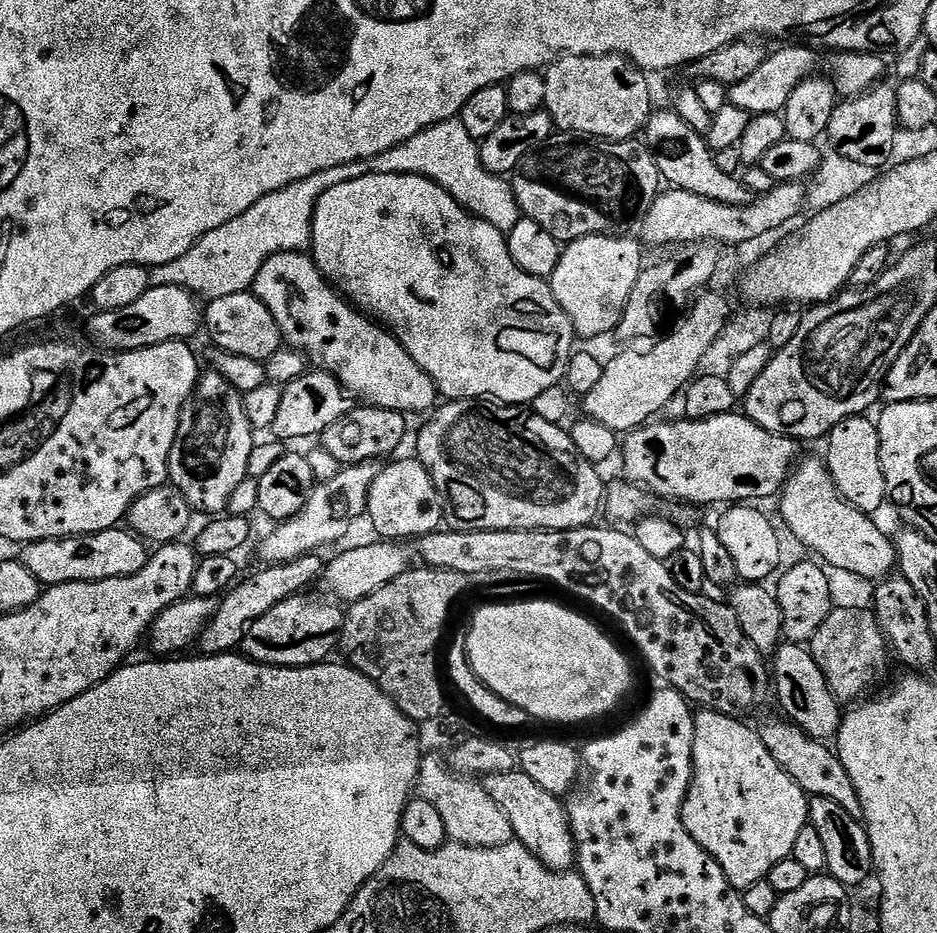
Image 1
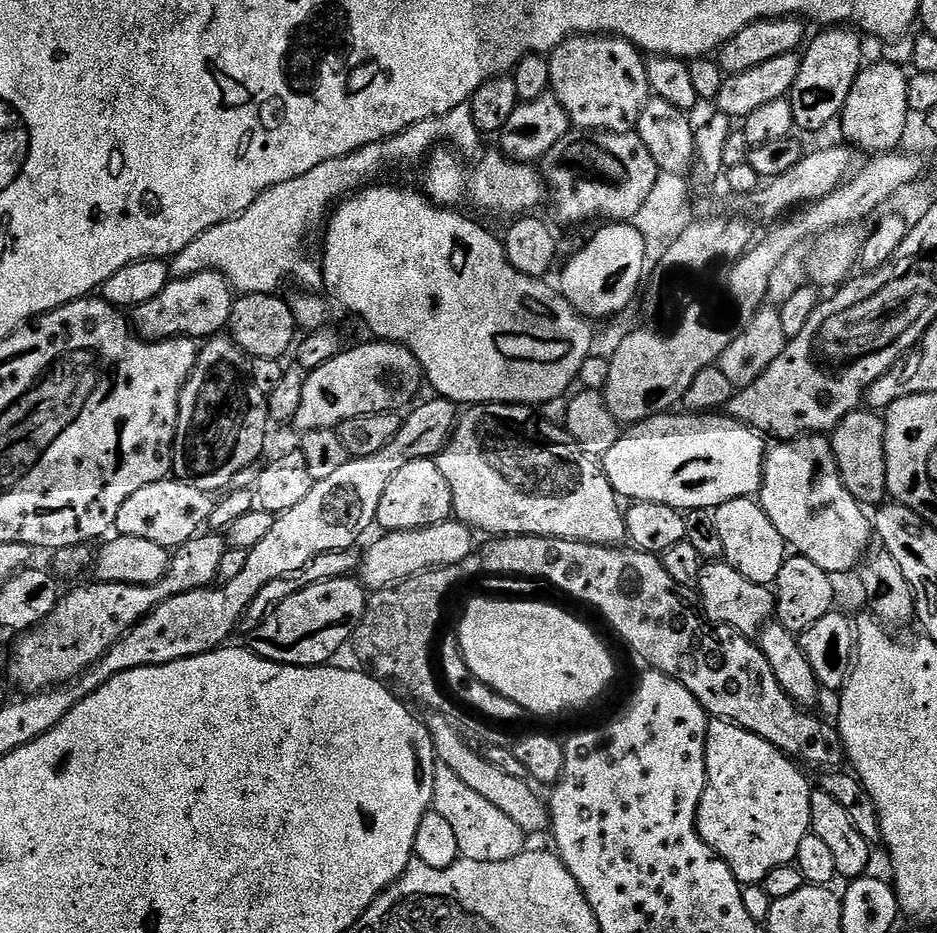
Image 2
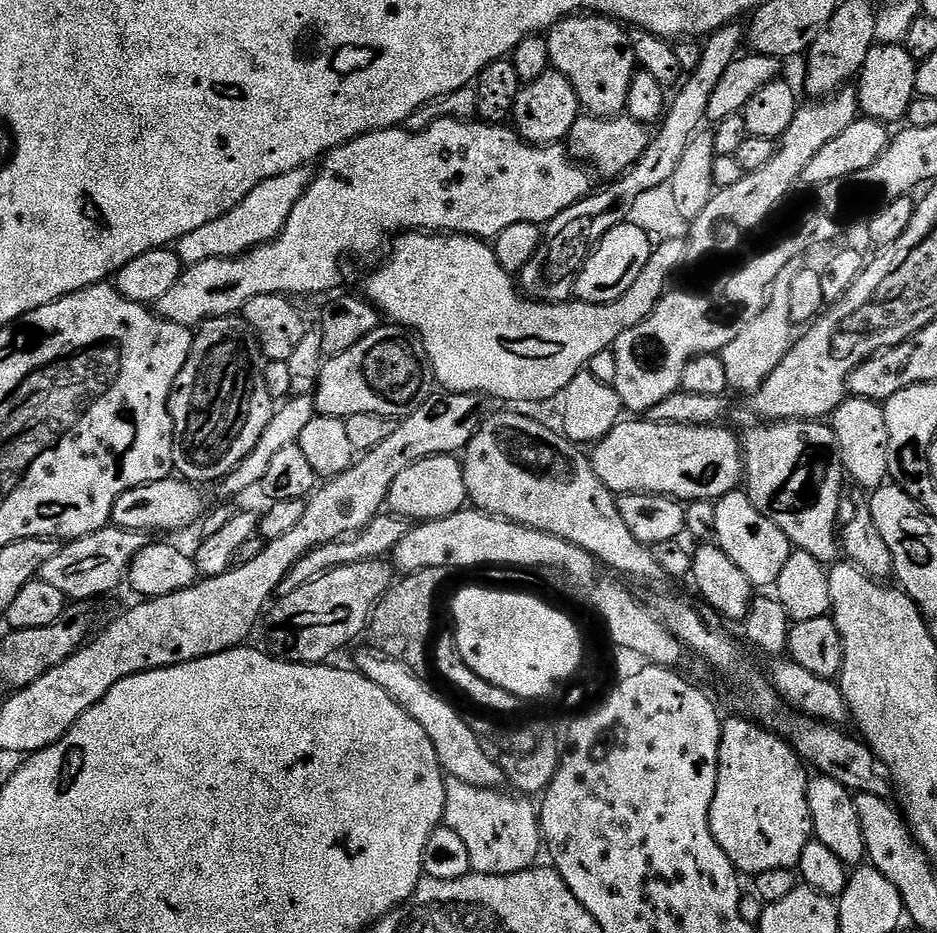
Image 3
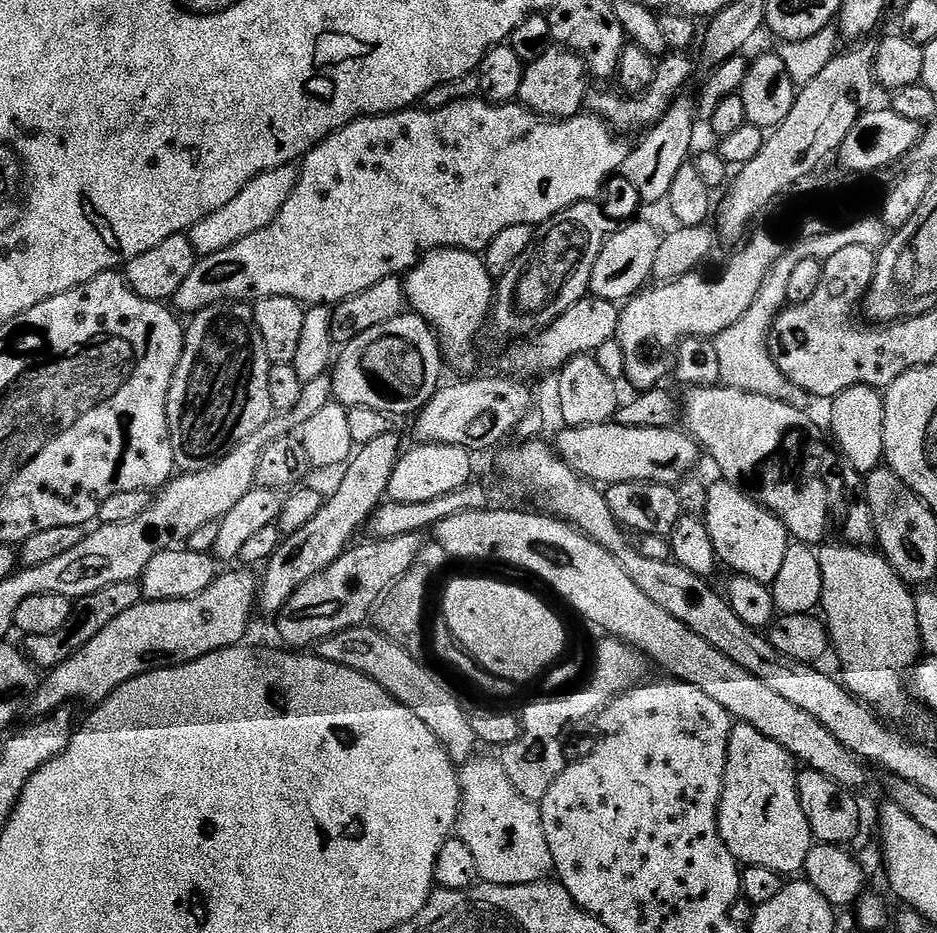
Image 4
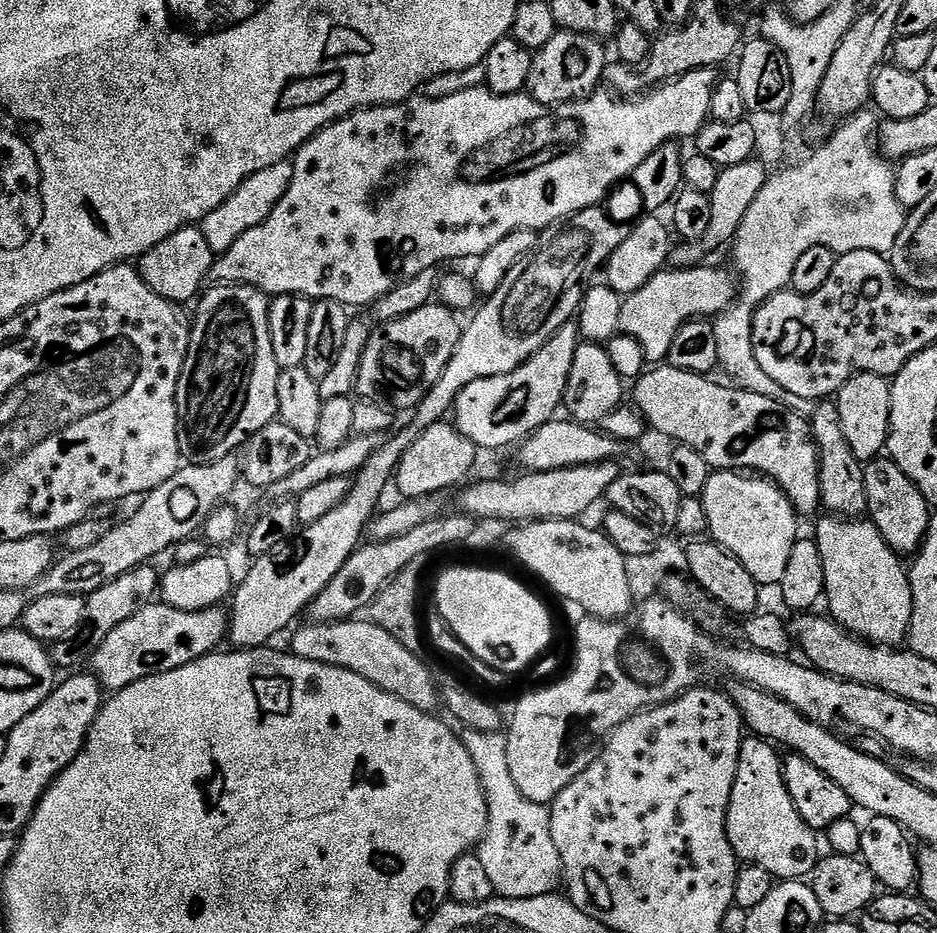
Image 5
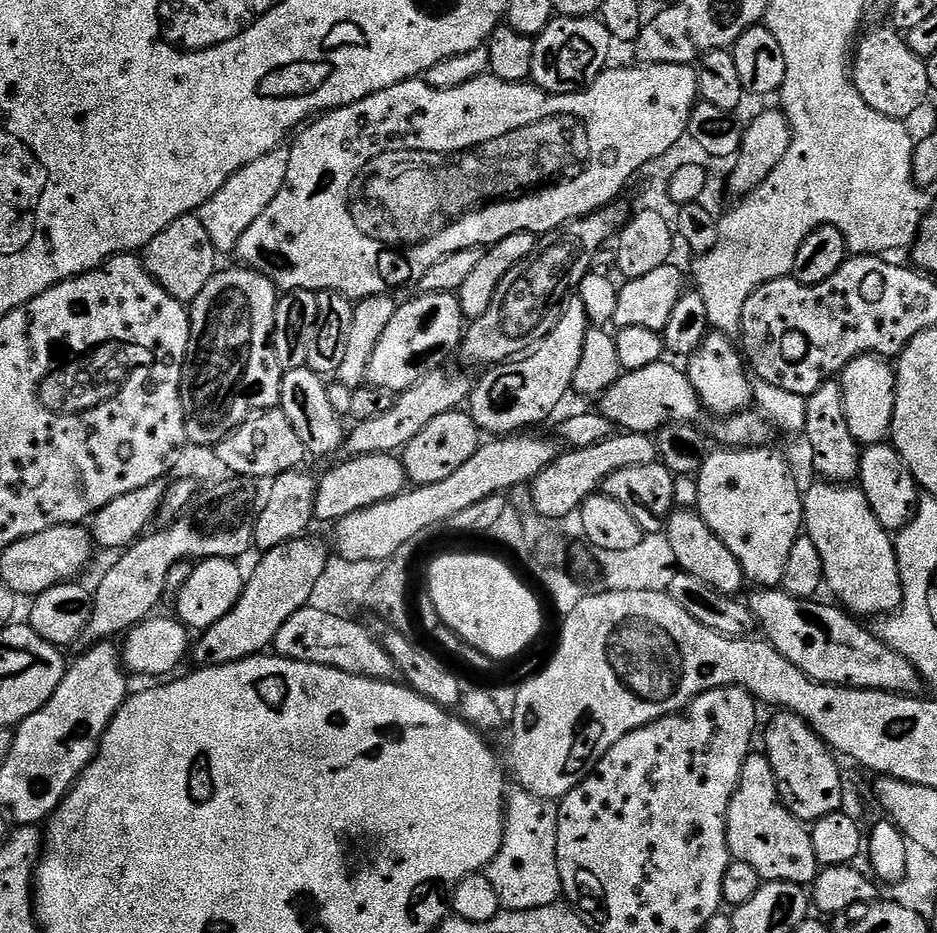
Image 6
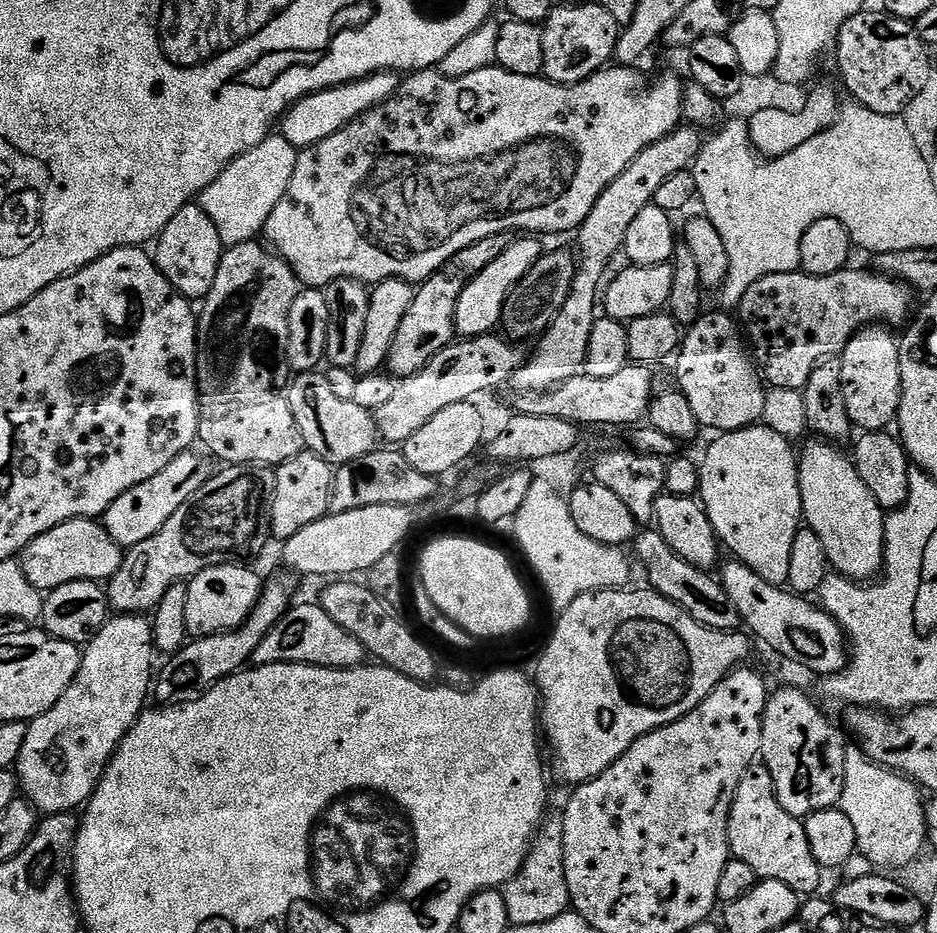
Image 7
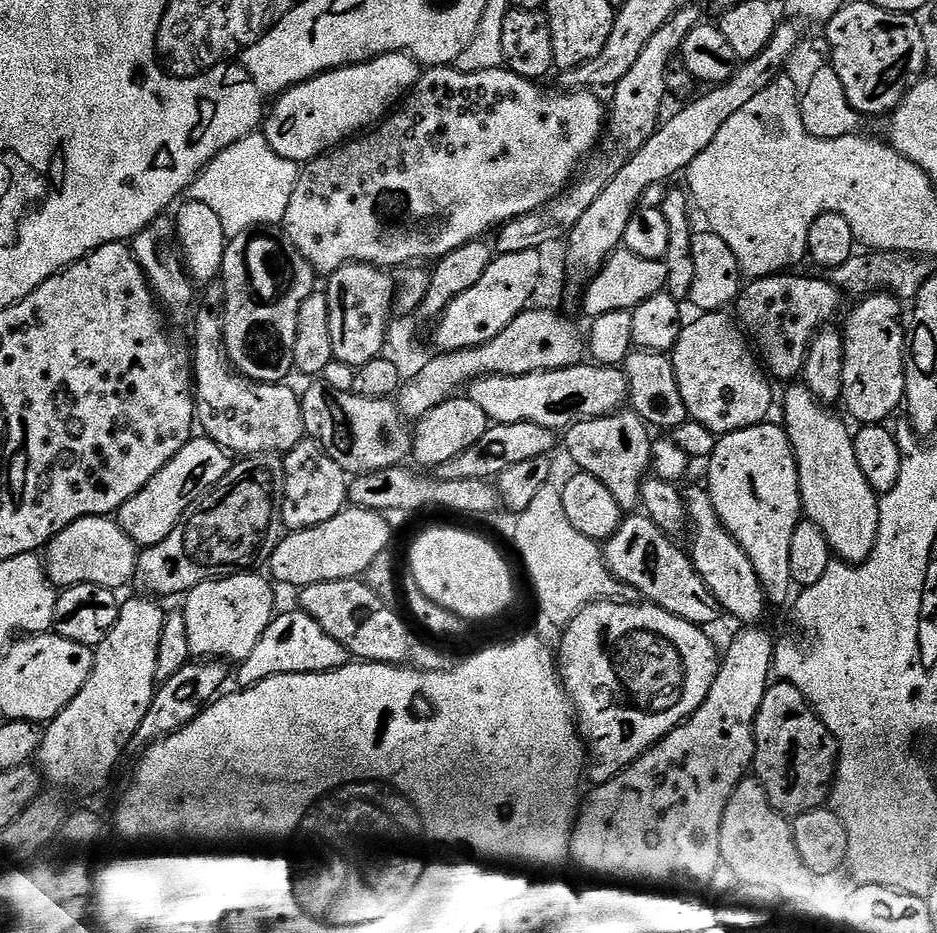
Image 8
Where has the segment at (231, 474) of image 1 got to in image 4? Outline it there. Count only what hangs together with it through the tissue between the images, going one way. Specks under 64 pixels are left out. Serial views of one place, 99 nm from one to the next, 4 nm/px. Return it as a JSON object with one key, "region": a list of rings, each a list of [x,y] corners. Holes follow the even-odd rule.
{"region":[[[230,300],[223,304],[212,304],[209,308],[203,308],[202,311],[195,313],[191,317],[191,320],[192,325],[187,325],[184,333],[184,353],[176,367],[176,373],[172,379],[170,394],[168,395],[168,429],[172,435],[172,449],[174,450],[176,466],[181,473],[197,472],[198,470],[206,470],[210,466],[214,466],[222,458],[229,456],[245,440],[253,439],[257,435],[256,431],[271,416],[274,416],[274,409],[270,402],[270,370],[272,369],[272,365],[268,363],[266,346],[262,346],[262,334],[258,334],[258,326],[254,322],[252,304],[238,300]]]}

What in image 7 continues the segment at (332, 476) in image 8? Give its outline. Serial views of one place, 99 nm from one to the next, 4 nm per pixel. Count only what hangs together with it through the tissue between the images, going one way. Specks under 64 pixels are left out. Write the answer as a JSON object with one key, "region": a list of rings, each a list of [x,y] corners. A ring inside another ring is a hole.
{"region":[[[305,450],[298,454],[298,458],[290,458],[290,462],[280,465],[275,473],[276,485],[268,509],[268,526],[275,539],[285,541],[294,538],[298,530],[310,526],[310,522],[318,522],[329,515],[335,485],[334,468],[318,454]]]}

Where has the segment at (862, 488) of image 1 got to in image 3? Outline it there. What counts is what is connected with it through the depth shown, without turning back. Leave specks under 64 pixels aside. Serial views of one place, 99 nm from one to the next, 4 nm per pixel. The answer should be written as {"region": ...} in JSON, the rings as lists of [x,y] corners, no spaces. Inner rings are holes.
{"region":[[[860,396],[846,398],[832,413],[830,426],[836,435],[836,448],[840,452],[840,462],[851,483],[853,480],[854,483],[868,488],[867,490],[875,490],[889,479],[888,427],[883,407],[877,401],[863,400]]]}

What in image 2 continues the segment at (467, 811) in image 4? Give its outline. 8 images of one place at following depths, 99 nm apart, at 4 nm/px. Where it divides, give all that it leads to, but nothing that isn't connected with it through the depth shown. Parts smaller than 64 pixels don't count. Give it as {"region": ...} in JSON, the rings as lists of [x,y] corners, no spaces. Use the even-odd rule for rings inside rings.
{"region":[[[437,763],[434,770],[434,798],[432,808],[454,829],[454,835],[458,838],[458,850],[465,860],[474,862],[506,862],[506,858],[514,858],[520,852],[525,851],[526,833],[518,826],[518,822],[502,814],[494,802],[486,802],[482,794],[470,790],[450,766]]]}

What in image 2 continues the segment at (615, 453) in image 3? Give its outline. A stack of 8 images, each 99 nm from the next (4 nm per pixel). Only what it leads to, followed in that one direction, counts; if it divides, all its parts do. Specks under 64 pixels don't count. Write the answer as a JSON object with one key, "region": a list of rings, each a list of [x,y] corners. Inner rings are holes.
{"region":[[[661,414],[621,431],[618,442],[602,457],[604,477],[617,497],[628,502],[662,502],[671,508],[715,510],[726,502],[755,497],[762,486],[766,440],[761,433],[727,414]]]}

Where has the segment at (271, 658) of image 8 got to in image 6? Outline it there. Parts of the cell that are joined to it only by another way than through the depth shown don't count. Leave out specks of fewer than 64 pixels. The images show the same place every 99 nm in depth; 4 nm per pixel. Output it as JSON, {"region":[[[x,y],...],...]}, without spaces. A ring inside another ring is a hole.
{"region":[[[302,607],[278,630],[274,643],[275,655],[284,656],[287,660],[337,668],[346,674],[365,676],[371,680],[392,680],[398,672],[396,663],[380,645],[379,639],[358,623],[355,619],[338,614],[326,614],[325,611]]]}

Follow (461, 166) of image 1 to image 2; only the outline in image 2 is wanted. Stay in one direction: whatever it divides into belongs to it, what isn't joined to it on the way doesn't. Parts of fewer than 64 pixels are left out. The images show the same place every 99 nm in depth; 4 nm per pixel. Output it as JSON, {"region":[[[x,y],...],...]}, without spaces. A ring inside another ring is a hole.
{"region":[[[466,103],[454,106],[454,110],[449,110],[447,114],[426,118],[426,122],[414,122],[414,126],[382,142],[361,148],[359,152],[351,152],[343,158],[330,158],[330,162],[322,162],[322,166],[314,166],[314,170],[298,178],[290,178],[290,182],[270,186],[256,199],[254,206],[194,238],[186,250],[171,257],[171,275],[179,278],[217,272],[225,276],[240,294],[275,293],[276,287],[289,276],[296,280],[300,287],[297,289],[308,294],[323,293],[321,265],[304,256],[304,239],[315,216],[323,217],[341,198],[379,181],[376,179],[383,168],[392,168],[395,164],[419,165],[429,153],[441,146],[451,146],[460,154],[472,152],[479,146],[480,140],[482,134],[478,126],[474,126],[474,114],[470,114],[470,106]]]}

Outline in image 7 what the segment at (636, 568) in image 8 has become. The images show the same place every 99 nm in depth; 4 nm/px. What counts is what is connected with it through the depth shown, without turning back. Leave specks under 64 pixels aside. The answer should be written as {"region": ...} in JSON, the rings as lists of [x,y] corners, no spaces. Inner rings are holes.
{"region":[[[641,531],[634,541],[635,548],[641,562],[644,563],[645,570],[648,571],[648,580],[652,583],[649,585],[655,592],[662,594],[682,610],[686,610],[686,614],[690,614],[690,618],[694,618],[702,626],[723,632],[730,632],[741,627],[740,615],[736,613],[736,607],[730,602],[730,594],[726,594],[719,579],[705,569],[695,568],[687,564],[685,560],[681,560],[675,552],[670,550],[670,546],[666,546],[659,531]]]}

